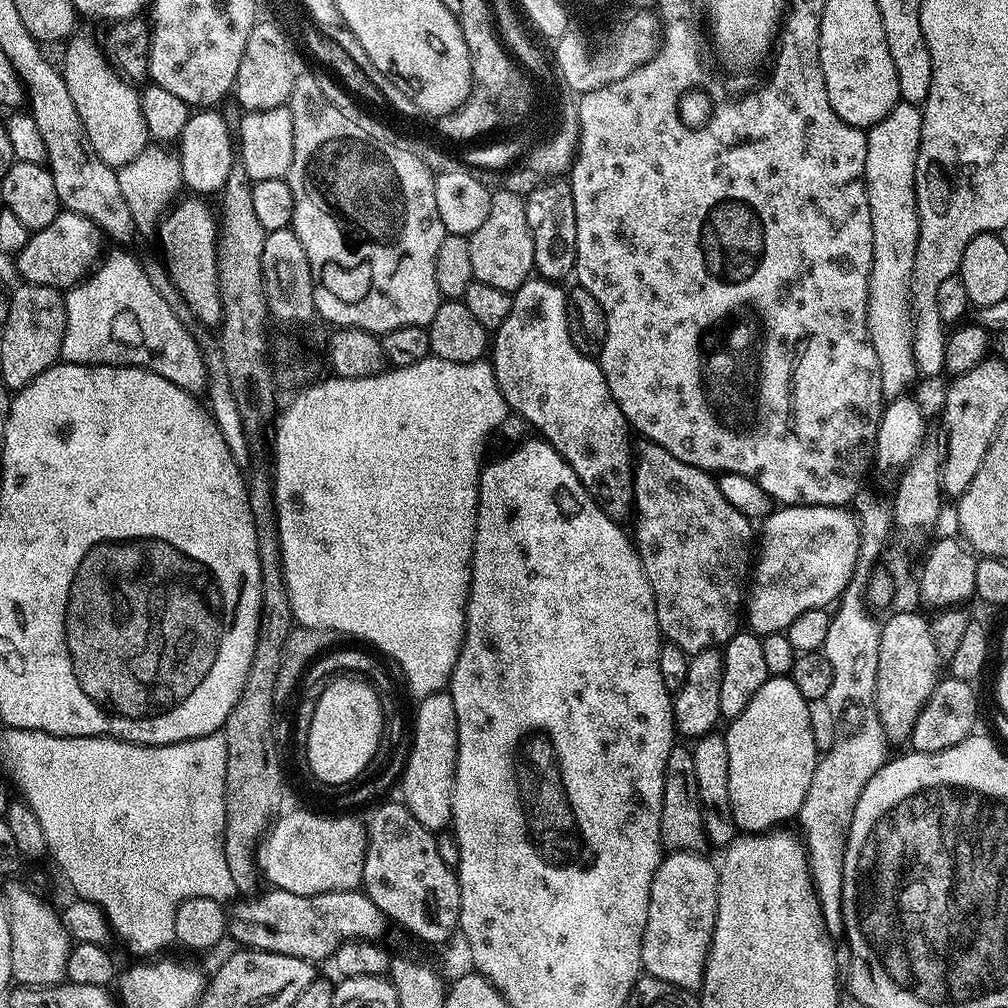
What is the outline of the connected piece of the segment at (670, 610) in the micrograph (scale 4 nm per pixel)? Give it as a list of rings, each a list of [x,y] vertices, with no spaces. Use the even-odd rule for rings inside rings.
[[[651,442],[641,443],[638,455],[634,460],[634,521],[636,520],[636,536],[634,532],[634,543],[636,551],[642,558],[642,566],[646,570],[646,578],[650,578],[650,586],[654,590],[654,602],[656,603],[656,613],[658,614],[658,626],[660,635],[665,641],[674,646],[678,646],[682,651],[695,654],[707,648],[720,648],[727,644],[728,639],[735,632],[742,628],[742,605],[746,600],[746,581],[750,576],[750,553],[754,548],[754,524],[753,521],[746,519],[726,498],[722,498],[722,490],[719,483],[714,479],[713,473],[703,472],[701,468],[690,466],[674,454],[670,454],[662,446]]]

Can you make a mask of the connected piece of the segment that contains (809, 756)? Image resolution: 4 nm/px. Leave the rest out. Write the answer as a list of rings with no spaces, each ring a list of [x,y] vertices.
[[[791,675],[786,676],[769,676],[768,681],[762,686],[762,690],[758,690],[758,694],[754,694],[754,698],[750,698],[750,706],[746,706],[746,710],[742,710],[742,714],[738,714],[738,718],[727,721],[726,727],[728,732],[723,733],[726,742],[726,754],[730,754],[730,810],[734,814],[734,822],[737,829],[744,834],[755,834],[757,832],[767,832],[775,829],[783,820],[799,817],[800,807],[806,798],[806,790],[810,790],[810,778],[814,778],[814,770],[818,753],[816,751],[814,734],[811,730],[810,710],[808,709],[806,698],[802,698],[798,686],[794,686]]]

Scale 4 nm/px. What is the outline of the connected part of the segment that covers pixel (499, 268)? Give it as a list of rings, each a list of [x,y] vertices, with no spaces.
[[[497,187],[490,198],[490,214],[486,214],[486,222],[468,237],[475,279],[486,282],[486,286],[498,286],[503,292],[517,292],[534,272],[534,238],[526,222],[524,202],[525,197],[518,193]]]

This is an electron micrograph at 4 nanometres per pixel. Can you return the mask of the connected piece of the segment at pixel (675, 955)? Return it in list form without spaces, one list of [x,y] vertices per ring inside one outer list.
[[[669,851],[667,855],[661,859],[658,870],[654,874],[654,882],[650,886],[650,910],[646,914],[646,930],[642,938],[642,968],[647,975],[658,978],[662,982],[670,982],[679,988],[689,990],[699,989],[704,983],[704,967],[708,961],[708,951],[712,945],[712,931],[716,925],[716,911],[718,910],[718,886],[720,885],[720,873],[715,863],[711,864],[707,860],[707,855],[699,852],[674,852]]]

